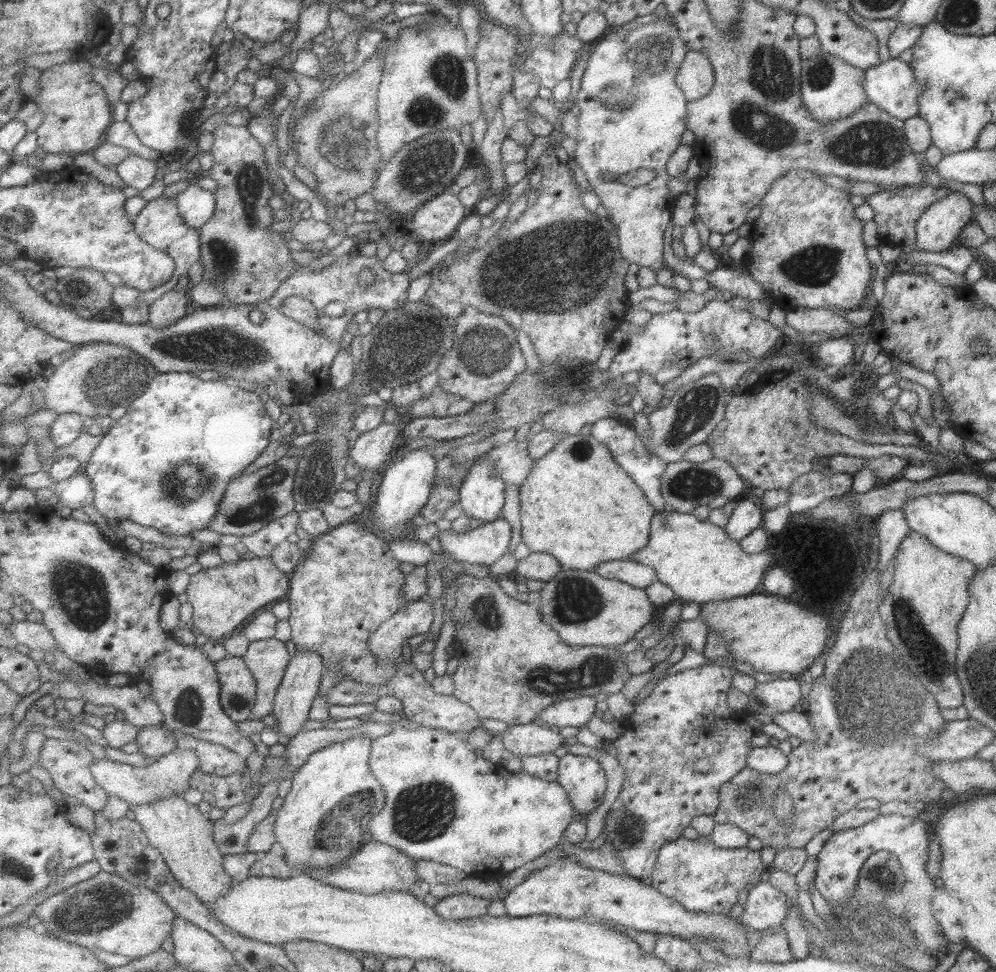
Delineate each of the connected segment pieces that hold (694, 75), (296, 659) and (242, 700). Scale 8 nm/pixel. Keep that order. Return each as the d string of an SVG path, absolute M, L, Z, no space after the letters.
M688 50L682 61L674 78L675 85L683 91L687 101L705 96L714 82L714 73L708 57L697 50Z
M302 650L290 660L283 682L277 693L273 711L273 715L277 720L278 731L288 736L289 740L301 733L305 722L309 720L311 708L315 704L313 700L320 694L326 673L327 666L318 652Z
M226 656L215 662L222 682L222 703L227 714L237 722L252 715L257 700L257 679L244 657Z

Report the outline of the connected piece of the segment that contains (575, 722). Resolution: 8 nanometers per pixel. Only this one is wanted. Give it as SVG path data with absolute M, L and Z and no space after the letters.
M591 696L564 700L543 709L538 721L554 729L567 726L581 728L587 726L594 716L595 703Z

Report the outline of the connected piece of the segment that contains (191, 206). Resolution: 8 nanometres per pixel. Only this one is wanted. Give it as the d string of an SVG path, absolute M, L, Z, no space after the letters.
M195 181L190 182L187 188L176 197L184 219L196 229L203 228L216 213L216 194L201 188L195 184Z

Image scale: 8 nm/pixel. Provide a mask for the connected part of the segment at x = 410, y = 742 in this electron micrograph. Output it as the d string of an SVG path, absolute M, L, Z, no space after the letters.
M404 715L392 718L391 723L392 731L374 740L374 749L370 760L371 770L375 777L383 782L387 794L385 810L374 816L374 820L370 822L370 831L375 841L393 846L397 850L408 854L411 858L435 861L452 866L466 872L468 876L489 878L489 874L493 874L494 877L503 877L503 875L517 870L520 866L525 866L528 862L541 858L543 854L555 848L562 840L564 830L575 820L576 810L571 804L567 791L557 781L549 782L547 779L531 776L525 771L509 772L499 763L493 764L493 762L485 760L482 755L479 756L470 742L462 737L462 734L445 729L431 728L420 722L412 721Z

